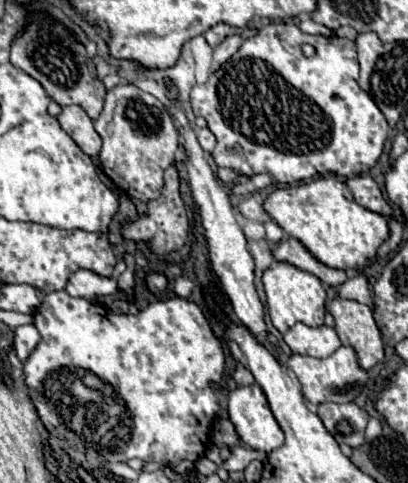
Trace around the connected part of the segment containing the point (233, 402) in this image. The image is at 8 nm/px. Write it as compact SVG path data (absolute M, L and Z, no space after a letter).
M258 384L228 394L228 418L238 438L258 452L272 452L284 444L284 434Z

